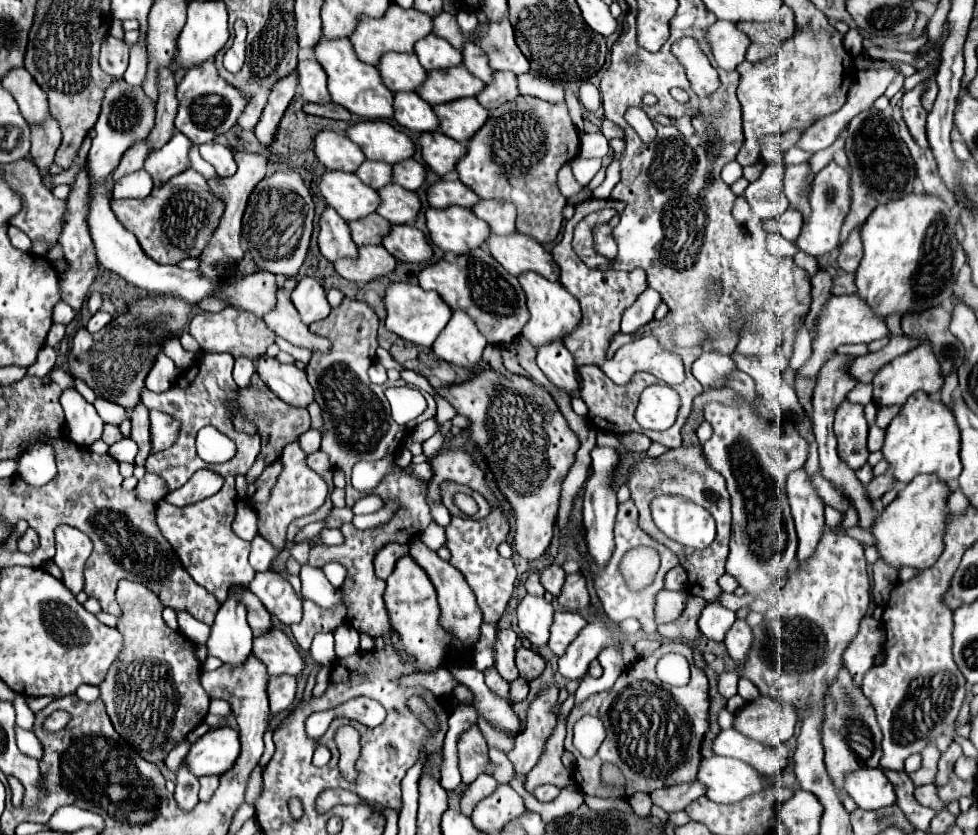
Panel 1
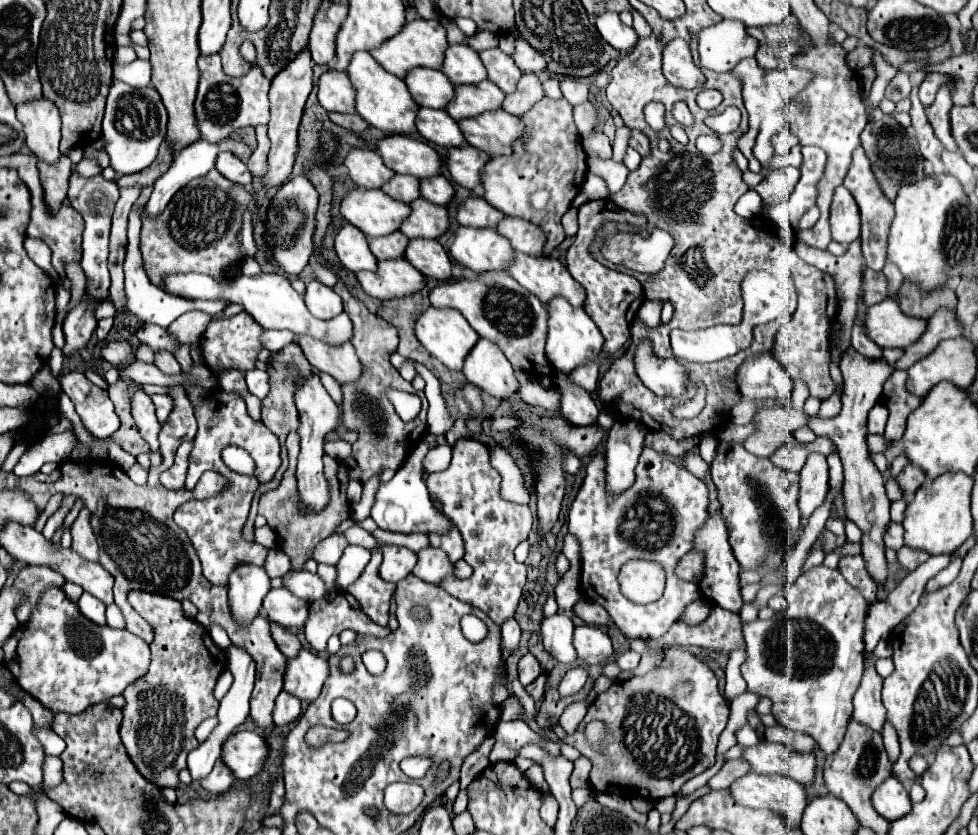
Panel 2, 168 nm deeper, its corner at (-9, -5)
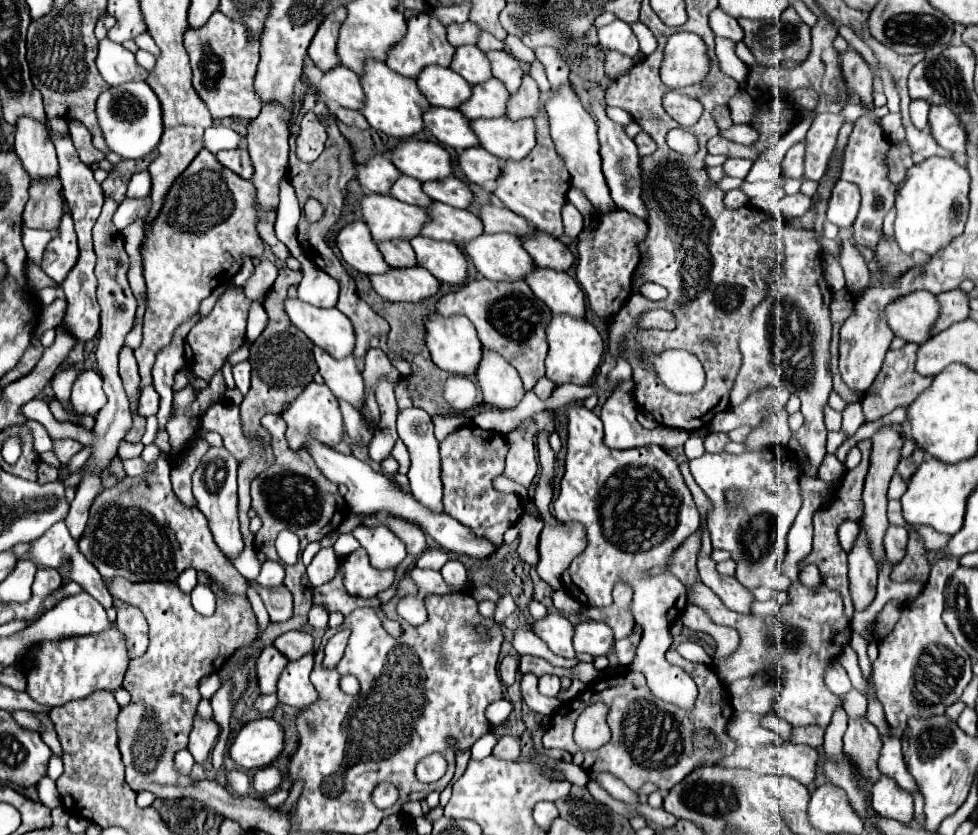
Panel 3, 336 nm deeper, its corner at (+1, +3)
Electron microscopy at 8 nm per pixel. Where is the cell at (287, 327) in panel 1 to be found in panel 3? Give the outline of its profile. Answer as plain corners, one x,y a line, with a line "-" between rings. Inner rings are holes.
321,348
313,350
319,374
323,376
325,384
331,388
333,396
337,400
349,402
357,412
365,414
365,396
363,396
363,376
355,364
355,358
349,356
345,360
333,360
327,352

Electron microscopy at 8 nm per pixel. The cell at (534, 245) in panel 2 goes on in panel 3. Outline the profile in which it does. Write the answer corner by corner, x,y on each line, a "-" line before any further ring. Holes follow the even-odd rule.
537,232
535,236
521,238
521,240
525,244
525,250
535,260
535,266
539,266
539,268
567,272
575,264
573,252
563,242
559,242
557,238
545,234
545,232

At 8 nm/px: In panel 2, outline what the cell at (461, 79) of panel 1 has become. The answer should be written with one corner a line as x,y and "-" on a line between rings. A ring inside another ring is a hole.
483,80
479,84
457,84
455,96
453,96
455,100
451,100
451,104
447,104
445,112
453,120
471,118
481,112
501,108
503,96
505,94
489,80

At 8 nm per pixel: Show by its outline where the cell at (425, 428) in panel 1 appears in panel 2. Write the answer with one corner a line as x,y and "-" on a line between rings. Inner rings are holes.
421,440
419,446
403,462
403,468
399,468
397,474
387,484
379,486
377,496
375,496
375,504
371,508
371,518
375,520
375,524
381,530
401,532
401,534
411,534
411,532
429,534
429,532
447,530
447,522
431,504
429,490
423,480
423,460
429,450
431,450
431,444
427,440

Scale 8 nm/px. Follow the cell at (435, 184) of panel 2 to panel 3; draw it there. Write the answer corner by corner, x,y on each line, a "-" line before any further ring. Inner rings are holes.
451,176
449,180
437,180
437,182
425,182
423,184
423,190
437,202
445,202
449,206
455,206
455,208
469,208
473,202
475,202
475,196
473,192
469,190
469,186

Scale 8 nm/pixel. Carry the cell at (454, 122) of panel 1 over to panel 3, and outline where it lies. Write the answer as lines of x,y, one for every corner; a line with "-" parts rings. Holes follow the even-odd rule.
507,116
471,122
485,150
503,160
523,160
535,146
535,120
509,120

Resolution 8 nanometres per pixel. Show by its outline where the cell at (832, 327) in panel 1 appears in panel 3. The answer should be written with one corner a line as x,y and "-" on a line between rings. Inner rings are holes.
913,292
895,300
887,308
887,322
895,336
905,342
923,344
929,340
929,332
937,322
941,304
933,292

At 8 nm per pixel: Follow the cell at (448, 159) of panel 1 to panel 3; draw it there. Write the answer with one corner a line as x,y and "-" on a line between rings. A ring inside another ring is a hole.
481,146
463,150
459,154
459,166
465,170
467,180
477,186
489,186
501,176
501,160

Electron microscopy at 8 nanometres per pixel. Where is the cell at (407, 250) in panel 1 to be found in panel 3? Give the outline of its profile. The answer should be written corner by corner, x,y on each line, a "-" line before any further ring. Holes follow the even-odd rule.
425,236
411,240
419,266
427,268
439,282
461,286
467,280
467,256
453,242
435,242

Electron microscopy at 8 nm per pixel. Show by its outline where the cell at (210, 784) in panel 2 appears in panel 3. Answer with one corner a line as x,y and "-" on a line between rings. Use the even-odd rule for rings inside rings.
199,714
193,716
193,730
189,736
187,750
193,754
197,764
203,764
209,758
217,742
217,736
219,736
219,726
215,720
203,720

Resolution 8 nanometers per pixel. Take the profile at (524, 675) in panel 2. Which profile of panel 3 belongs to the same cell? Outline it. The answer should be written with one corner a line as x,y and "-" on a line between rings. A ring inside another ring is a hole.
505,656
499,664
499,676
501,676
501,682
505,686
511,686
515,682
515,672
517,672
517,666
519,666
519,660
515,656

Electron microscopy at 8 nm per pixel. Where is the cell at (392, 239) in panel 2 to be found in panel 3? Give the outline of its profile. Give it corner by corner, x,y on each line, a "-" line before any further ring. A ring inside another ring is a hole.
393,240
393,242
381,242
379,244
385,262
391,268
413,268
417,266
415,250
409,246
407,240

